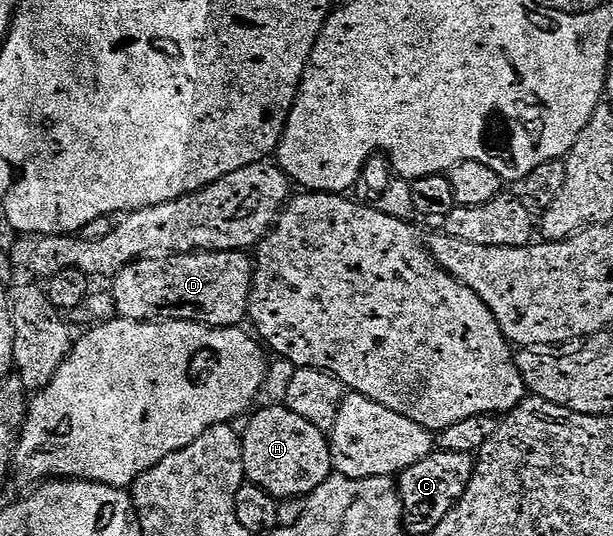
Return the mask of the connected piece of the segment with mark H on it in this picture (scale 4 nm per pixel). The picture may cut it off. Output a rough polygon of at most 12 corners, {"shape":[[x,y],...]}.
{"shape":[[269,404],[241,438],[246,479],[278,500],[334,473],[326,431]]}

